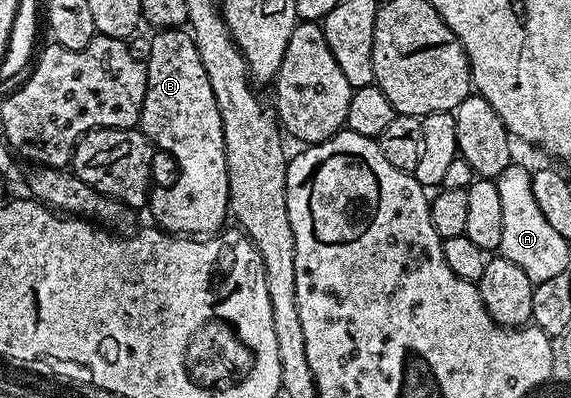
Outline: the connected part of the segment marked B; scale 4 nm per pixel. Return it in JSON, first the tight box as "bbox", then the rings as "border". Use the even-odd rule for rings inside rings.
{"bbox":[139,29,229,235],"border":[[[161,29],[154,35],[157,36],[149,43],[149,59],[145,63],[147,93],[139,129],[158,152],[169,151],[177,162],[177,180],[170,187],[154,186],[150,190],[147,212],[156,226],[171,235],[216,235],[226,226],[229,215],[227,157],[219,105],[188,30]]]}

